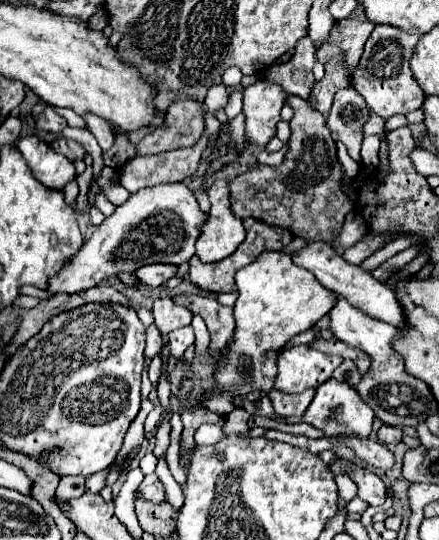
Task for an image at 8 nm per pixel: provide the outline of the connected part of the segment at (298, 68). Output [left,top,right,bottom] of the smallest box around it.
[265,36,317,98]

